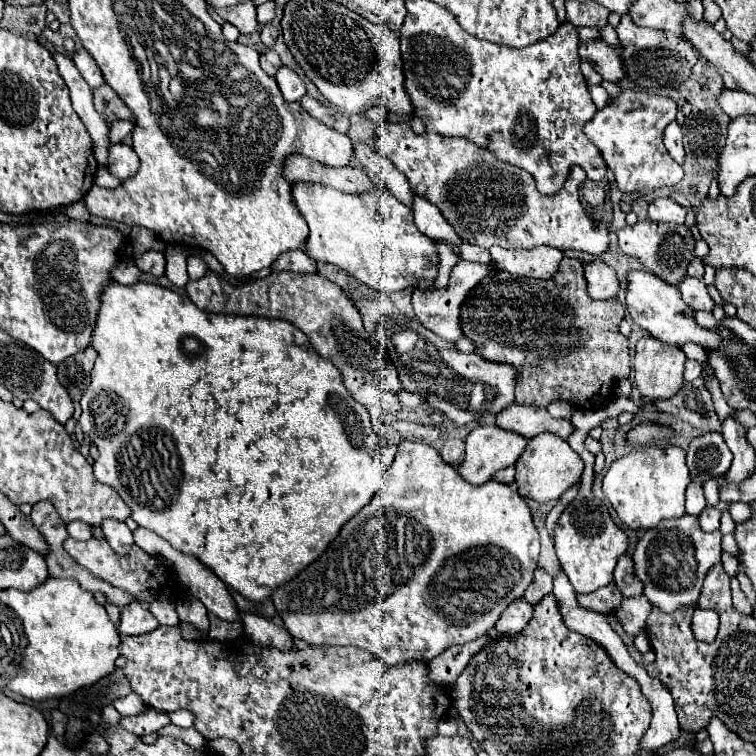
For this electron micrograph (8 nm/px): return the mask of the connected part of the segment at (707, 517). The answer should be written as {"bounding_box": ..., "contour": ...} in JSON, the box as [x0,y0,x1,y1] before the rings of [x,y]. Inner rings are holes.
{"bounding_box":[699,506,721,532],"contour":[[[705,506],[699,514],[699,524],[705,532],[713,532],[719,528],[719,518],[721,518],[721,510],[713,508],[713,506]]]}

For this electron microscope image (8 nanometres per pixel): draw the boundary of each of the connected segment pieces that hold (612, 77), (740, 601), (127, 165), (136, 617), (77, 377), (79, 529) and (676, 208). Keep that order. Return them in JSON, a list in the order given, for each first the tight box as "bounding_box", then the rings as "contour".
[{"bounding_box":[579,40,623,82],"contour":[[[591,40],[579,44],[579,58],[593,64],[593,68],[603,76],[603,80],[619,82],[623,78],[623,68],[619,62],[619,52],[605,44],[603,40]]]},{"bounding_box":[731,577,753,614],"contour":[[[736,577],[731,578],[731,592],[733,592],[733,608],[737,610],[737,612],[743,612],[743,614],[753,614],[753,608],[751,608],[751,604],[747,602],[747,598],[745,598],[745,594],[741,592],[741,588],[739,588],[739,581]]]},{"bounding_box":[105,144,139,180],"contour":[[[115,144],[109,148],[109,158],[105,168],[119,180],[131,178],[139,168],[139,158],[127,144]]]},{"bounding_box":[119,604,159,636],"contour":[[[127,604],[121,608],[121,622],[119,622],[119,632],[129,634],[129,636],[141,636],[147,632],[153,632],[159,626],[157,618],[149,612],[145,604]]]},{"bounding_box":[57,346,99,402],"contour":[[[89,346],[83,352],[67,358],[63,364],[57,366],[59,382],[67,388],[67,392],[71,394],[71,398],[75,402],[83,396],[83,392],[91,384],[91,370],[93,370],[93,364],[95,364],[97,356],[99,354]]]},{"bounding_box":[65,520,93,540],"contour":[[[81,520],[67,522],[65,528],[67,528],[69,536],[75,538],[75,540],[87,540],[87,538],[91,538],[91,530],[93,530],[93,526],[89,526],[87,522],[81,522]]]},{"bounding_box":[649,198,685,224],"contour":[[[657,198],[649,204],[649,220],[651,222],[673,222],[683,224],[685,208],[673,202],[671,198]]]}]

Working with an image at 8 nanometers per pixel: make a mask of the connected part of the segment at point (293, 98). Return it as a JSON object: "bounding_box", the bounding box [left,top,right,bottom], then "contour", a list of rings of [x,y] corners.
{"bounding_box":[275,66,305,102],"contour":[[[283,66],[275,76],[279,90],[287,102],[297,102],[305,96],[305,82],[287,66]]]}

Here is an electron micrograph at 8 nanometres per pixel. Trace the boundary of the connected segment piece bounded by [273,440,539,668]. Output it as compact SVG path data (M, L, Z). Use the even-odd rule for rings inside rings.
M401 442L395 462L387 470L387 482L383 488L375 494L375 498L357 514L353 516L339 532L339 536L329 544L325 554L317 558L311 566L307 566L295 580L289 584L281 586L273 594L273 604L289 628L289 632L307 642L307 644L331 644L331 646L357 646L363 650L369 650L373 656L383 660L389 668L393 666L403 666L407 662L429 662L435 656L439 656L443 650L447 650L453 644L467 644L473 642L481 636L485 636L491 628L495 628L495 622L499 620L501 612L509 606L511 600L519 598L525 588L533 582L533 572L537 570L537 558L539 558L539 534L533 524L529 506L519 492L515 492L513 486L509 484L499 484L495 480L489 480L481 486L475 486L467 480L461 478L459 470L439 456L435 448L423 442ZM489 550L499 550L499 560L489 552Z

